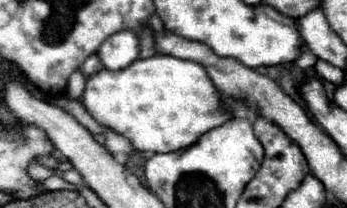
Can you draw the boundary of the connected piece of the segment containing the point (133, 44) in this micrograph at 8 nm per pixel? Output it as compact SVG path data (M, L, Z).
M133 31L115 33L103 41L97 57L109 71L125 69L139 57L139 37Z

